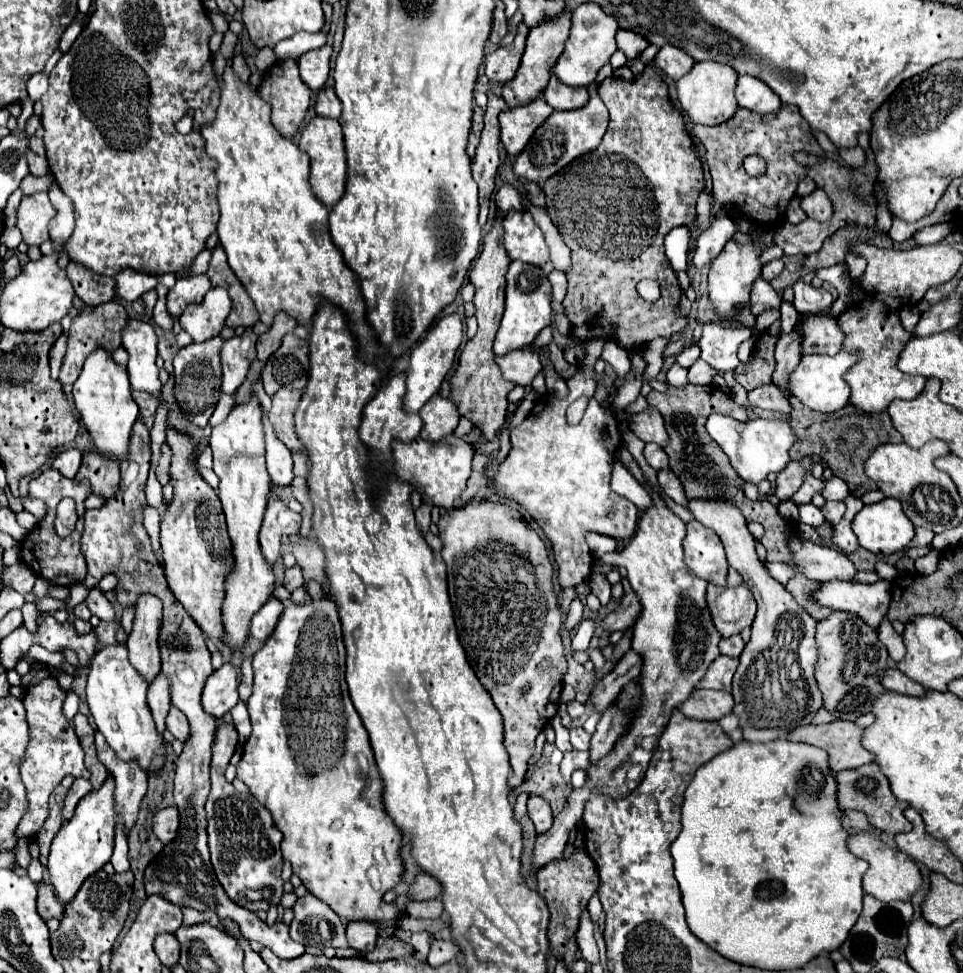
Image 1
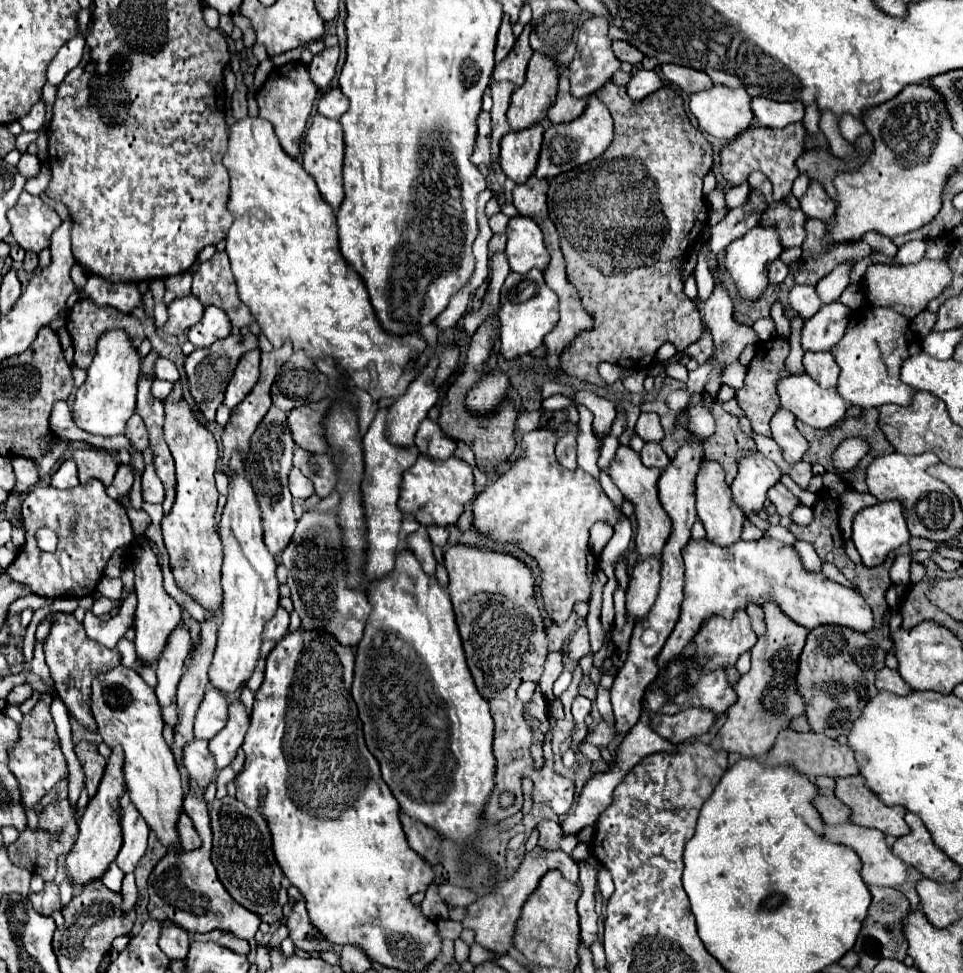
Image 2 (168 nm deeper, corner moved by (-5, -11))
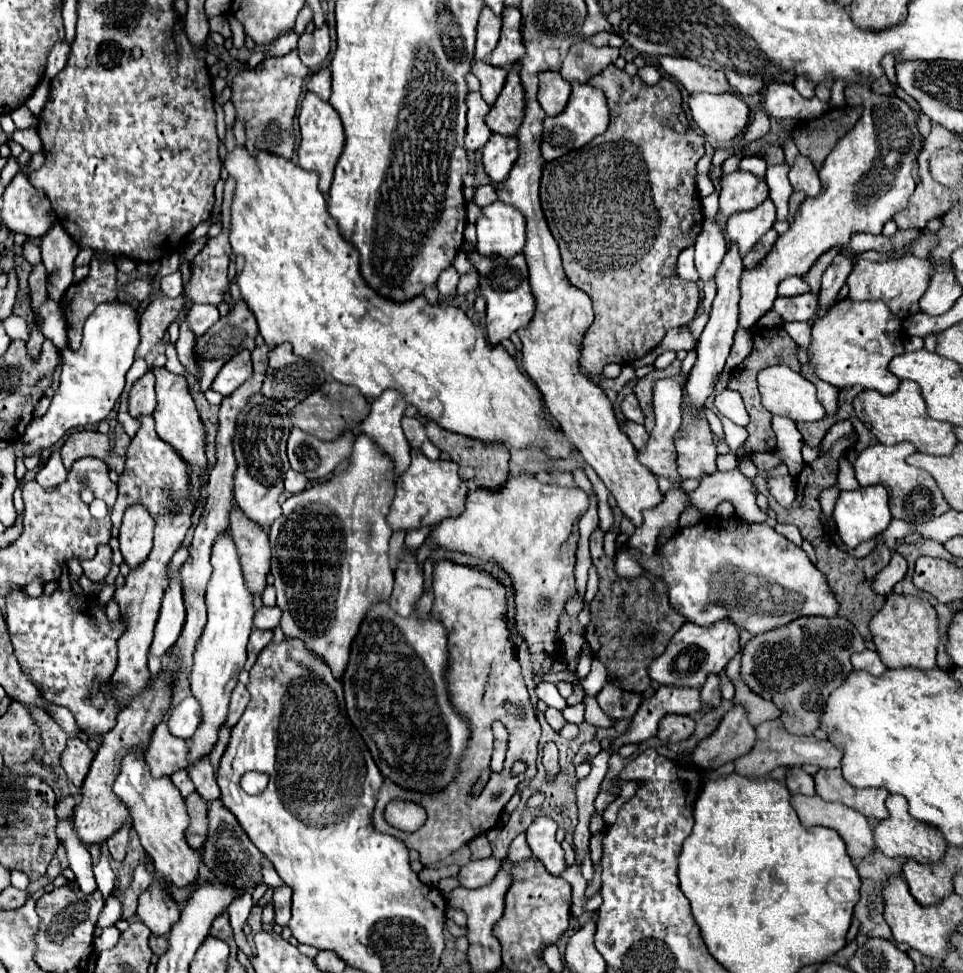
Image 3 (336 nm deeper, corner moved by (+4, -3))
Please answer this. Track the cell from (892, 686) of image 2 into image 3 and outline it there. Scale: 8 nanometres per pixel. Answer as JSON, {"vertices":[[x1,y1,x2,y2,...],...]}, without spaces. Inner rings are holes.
{"vertices":[[864,650,864,652,854,654,852,656,852,666,856,670,866,670,866,672,870,672,874,676,880,676,886,670,886,666,882,664,882,660,878,658,878,654,874,650]]}

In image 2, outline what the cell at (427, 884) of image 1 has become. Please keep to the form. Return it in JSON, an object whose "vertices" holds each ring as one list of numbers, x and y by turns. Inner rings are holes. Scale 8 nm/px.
{"vertices":[[441,884,439,896,449,906,469,906,471,902,477,900,477,894,469,894,469,890,461,886,453,886,453,884]]}

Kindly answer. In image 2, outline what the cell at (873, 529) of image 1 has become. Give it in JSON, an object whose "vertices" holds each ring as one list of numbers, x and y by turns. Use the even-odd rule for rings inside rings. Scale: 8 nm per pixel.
{"vertices":[[879,502,877,506,865,508,855,516,853,542,855,542,855,548,857,548,859,556,861,556,861,562,867,568,881,566,887,560,887,556,891,552,895,552,899,546,907,544,909,538,911,538,911,534,907,530,907,524,905,524,905,518,903,518,899,502]]}

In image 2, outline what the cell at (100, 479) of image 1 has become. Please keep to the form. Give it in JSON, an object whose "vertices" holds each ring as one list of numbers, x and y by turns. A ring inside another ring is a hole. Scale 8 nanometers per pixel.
{"vertices":[[75,450,73,460,77,462,79,468,79,480,81,484,87,484,89,480,99,480,105,486,113,482,113,476,117,472,117,462,111,454,103,450]]}

